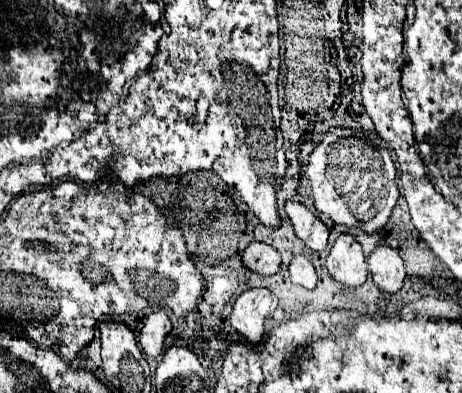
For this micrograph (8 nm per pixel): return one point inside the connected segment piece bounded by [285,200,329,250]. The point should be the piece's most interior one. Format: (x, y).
(308, 227)

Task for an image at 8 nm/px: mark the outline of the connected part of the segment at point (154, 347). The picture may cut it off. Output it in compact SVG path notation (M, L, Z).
M165 310L151 312L141 328L141 334L139 334L139 344L141 344L143 352L153 358L159 356L163 350L167 332L171 332L171 320L169 320L167 312Z

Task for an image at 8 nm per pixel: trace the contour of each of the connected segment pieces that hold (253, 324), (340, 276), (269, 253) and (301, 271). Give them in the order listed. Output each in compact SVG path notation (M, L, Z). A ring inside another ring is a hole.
M267 288L245 290L233 304L231 326L249 342L259 342L263 336L263 322L277 308L277 296Z
M349 232L339 234L339 238L335 240L335 244L327 256L325 266L337 282L341 282L343 286L349 286L349 288L361 286L369 274L367 262L361 252L361 244Z
M253 240L243 252L243 264L257 274L275 274L279 270L281 256L273 246Z
M295 254L291 264L289 264L289 278L293 284L299 284L303 288L315 288L317 284L317 272L315 266L311 264L311 260L307 260L301 254Z

